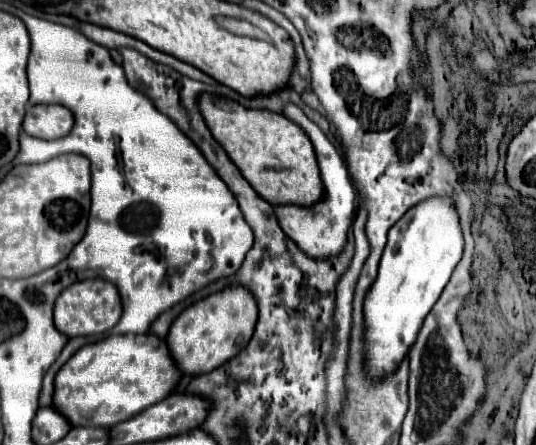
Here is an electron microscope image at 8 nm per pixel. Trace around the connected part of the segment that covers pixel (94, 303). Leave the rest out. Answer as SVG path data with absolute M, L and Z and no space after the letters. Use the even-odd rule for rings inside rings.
M83 280L77 284L71 284L61 292L61 296L55 302L53 318L55 326L65 336L81 336L81 334L99 334L111 330L119 318L121 318L121 298L117 294L117 288L107 280Z

